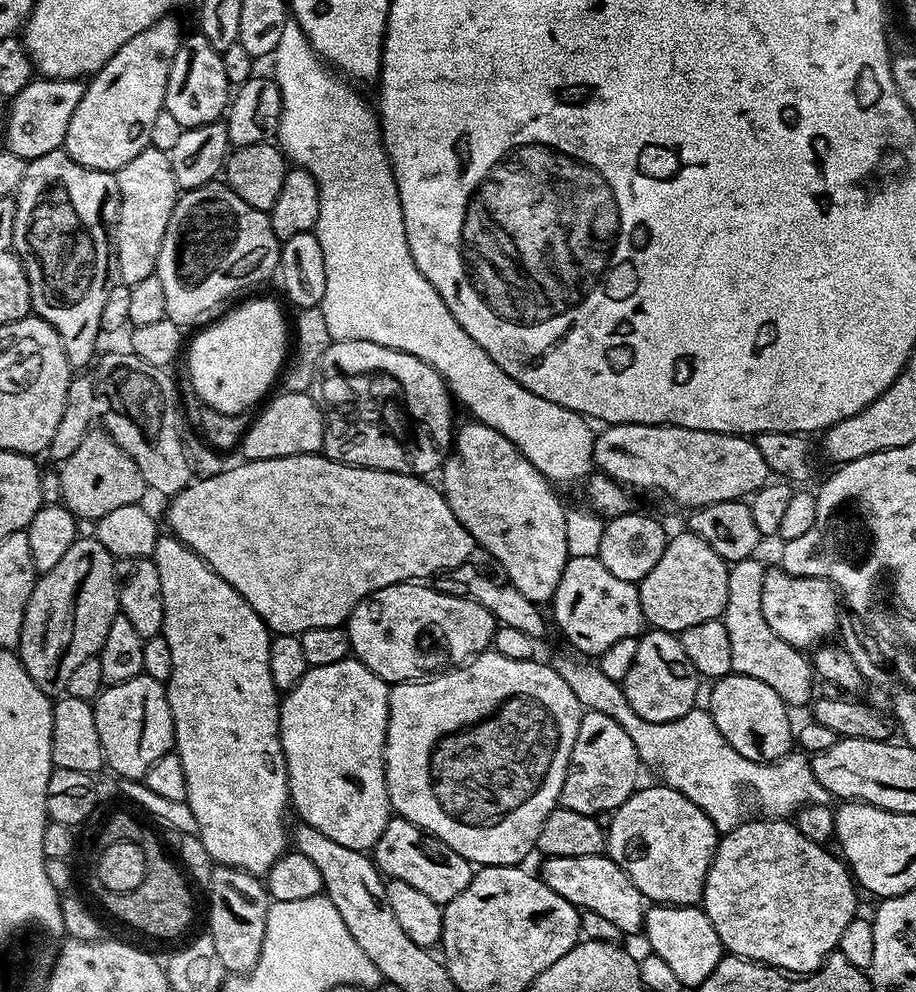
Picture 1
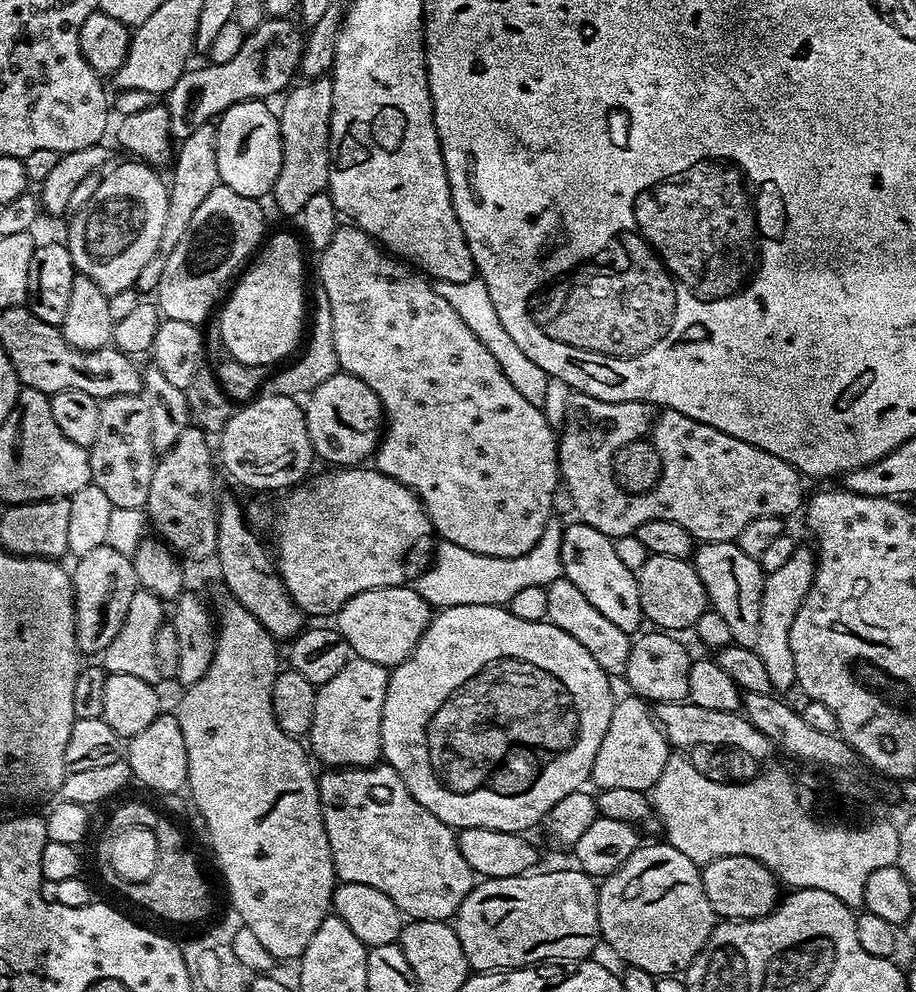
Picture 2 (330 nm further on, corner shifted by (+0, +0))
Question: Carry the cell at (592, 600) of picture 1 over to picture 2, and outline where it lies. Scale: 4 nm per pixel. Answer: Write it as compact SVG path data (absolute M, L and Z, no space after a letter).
M561 578L548 585L547 589L548 623L558 626L558 630L566 630L566 634L570 634L574 642L579 642L588 651L590 658L594 658L594 662L602 666L602 670L609 678L623 677L626 662L630 662L630 650L632 649L629 633L618 630L618 626L614 626L610 618L604 617L590 603L590 598L586 598L586 594L582 594L582 590L574 586L574 582Z

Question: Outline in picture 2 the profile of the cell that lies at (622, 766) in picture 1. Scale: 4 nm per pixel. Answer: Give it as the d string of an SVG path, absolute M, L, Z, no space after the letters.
M628 694L625 700L617 699L612 706L612 713L610 714L610 726L606 726L606 738L602 738L602 746L598 746L598 754L594 758L594 766L592 767L592 775L590 777L591 783L597 784L597 789L603 790L606 788L613 788L614 790L638 790L642 793L647 793L658 782L658 774L662 774L662 766L666 766L670 755L670 745L664 736L663 730L659 724L656 723L656 717L650 711L649 705L645 701L641 700L639 696L635 694Z

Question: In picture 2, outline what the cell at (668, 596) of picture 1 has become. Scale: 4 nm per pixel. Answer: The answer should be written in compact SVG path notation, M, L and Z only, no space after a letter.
M649 555L640 568L636 581L645 621L669 634L680 634L683 628L691 629L698 622L698 618L702 618L702 614L709 611L708 595L692 560Z

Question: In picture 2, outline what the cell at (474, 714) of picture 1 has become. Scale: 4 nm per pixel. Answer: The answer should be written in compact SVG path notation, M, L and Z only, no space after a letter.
M498 604L442 608L433 615L412 654L391 669L382 710L380 751L386 763L399 774L402 782L406 782L412 797L449 828L489 828L524 834L529 831L527 828L535 829L556 802L589 783L598 746L602 746L602 738L606 738L606 726L610 726L614 703L612 684L602 666L590 658L579 642L574 642L566 630L558 630L558 626L547 620L526 622L523 618L514 618L507 607Z

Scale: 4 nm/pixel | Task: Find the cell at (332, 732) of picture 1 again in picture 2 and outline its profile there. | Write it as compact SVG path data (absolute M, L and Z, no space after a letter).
M353 658L330 682L317 687L314 722L306 737L311 755L317 761L320 759L329 769L370 768L381 759L380 731L389 675L383 664Z

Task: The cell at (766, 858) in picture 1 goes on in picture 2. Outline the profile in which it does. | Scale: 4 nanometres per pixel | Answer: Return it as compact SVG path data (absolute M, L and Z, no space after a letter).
M727 856L712 860L703 865L700 877L710 906L717 917L724 920L756 920L774 911L782 896L776 875L762 861L749 856Z

